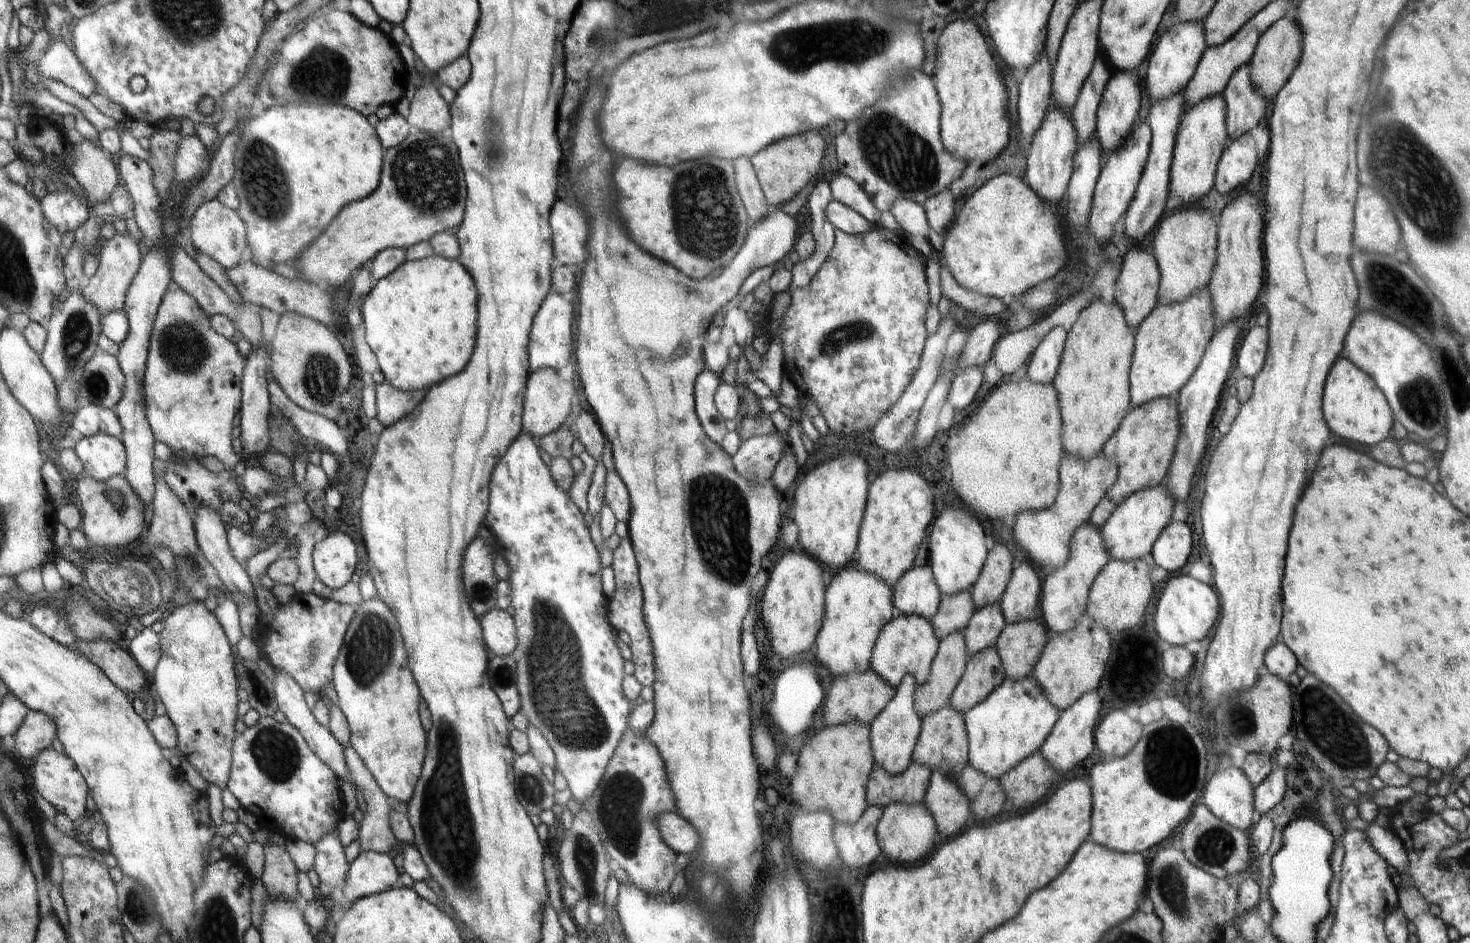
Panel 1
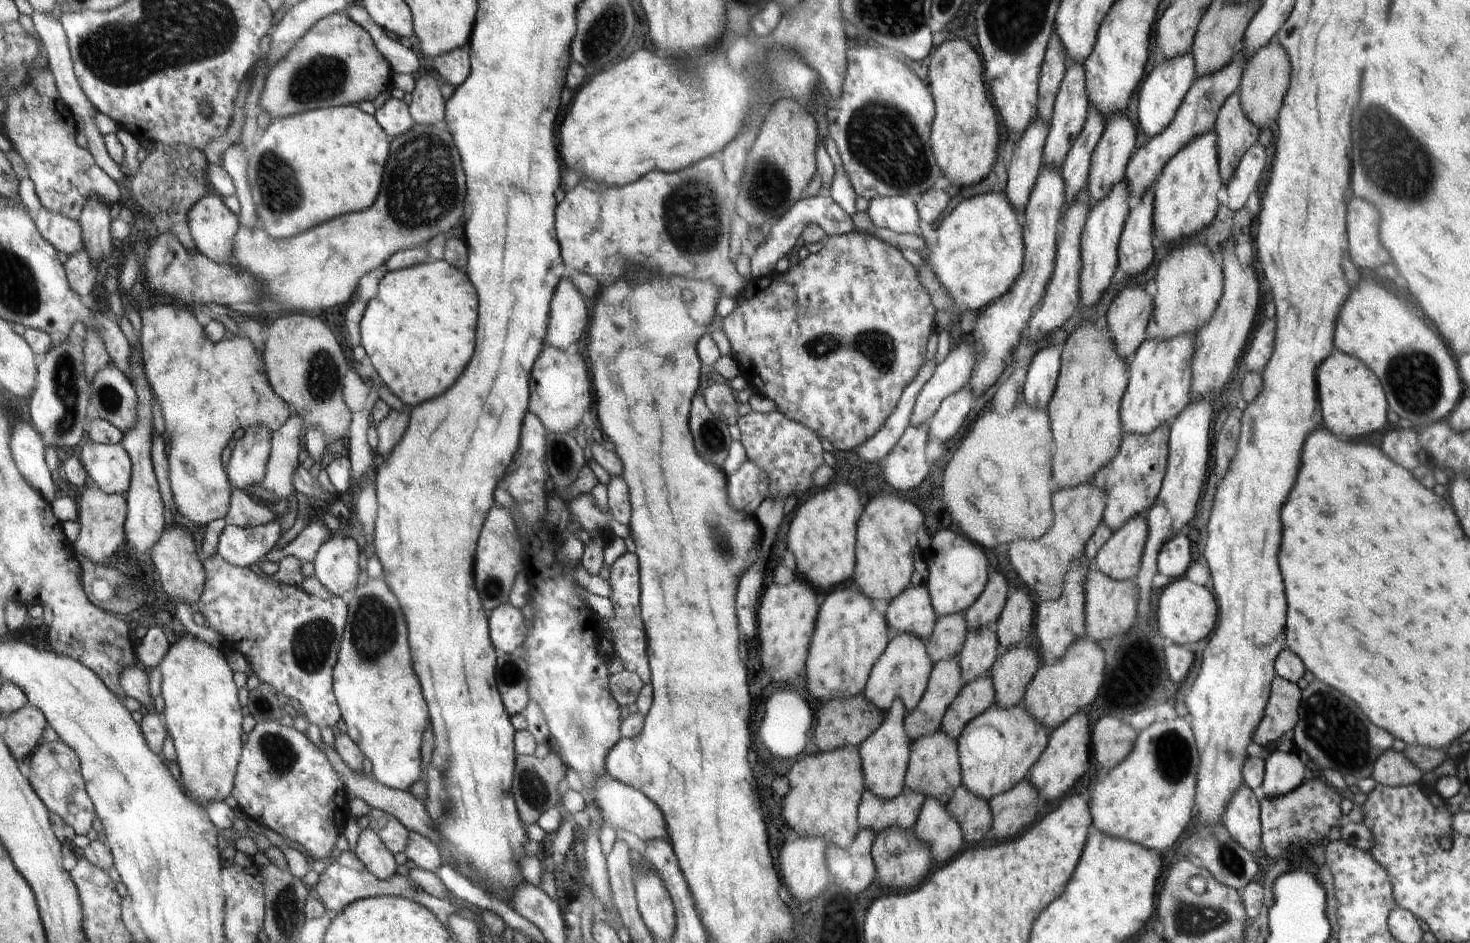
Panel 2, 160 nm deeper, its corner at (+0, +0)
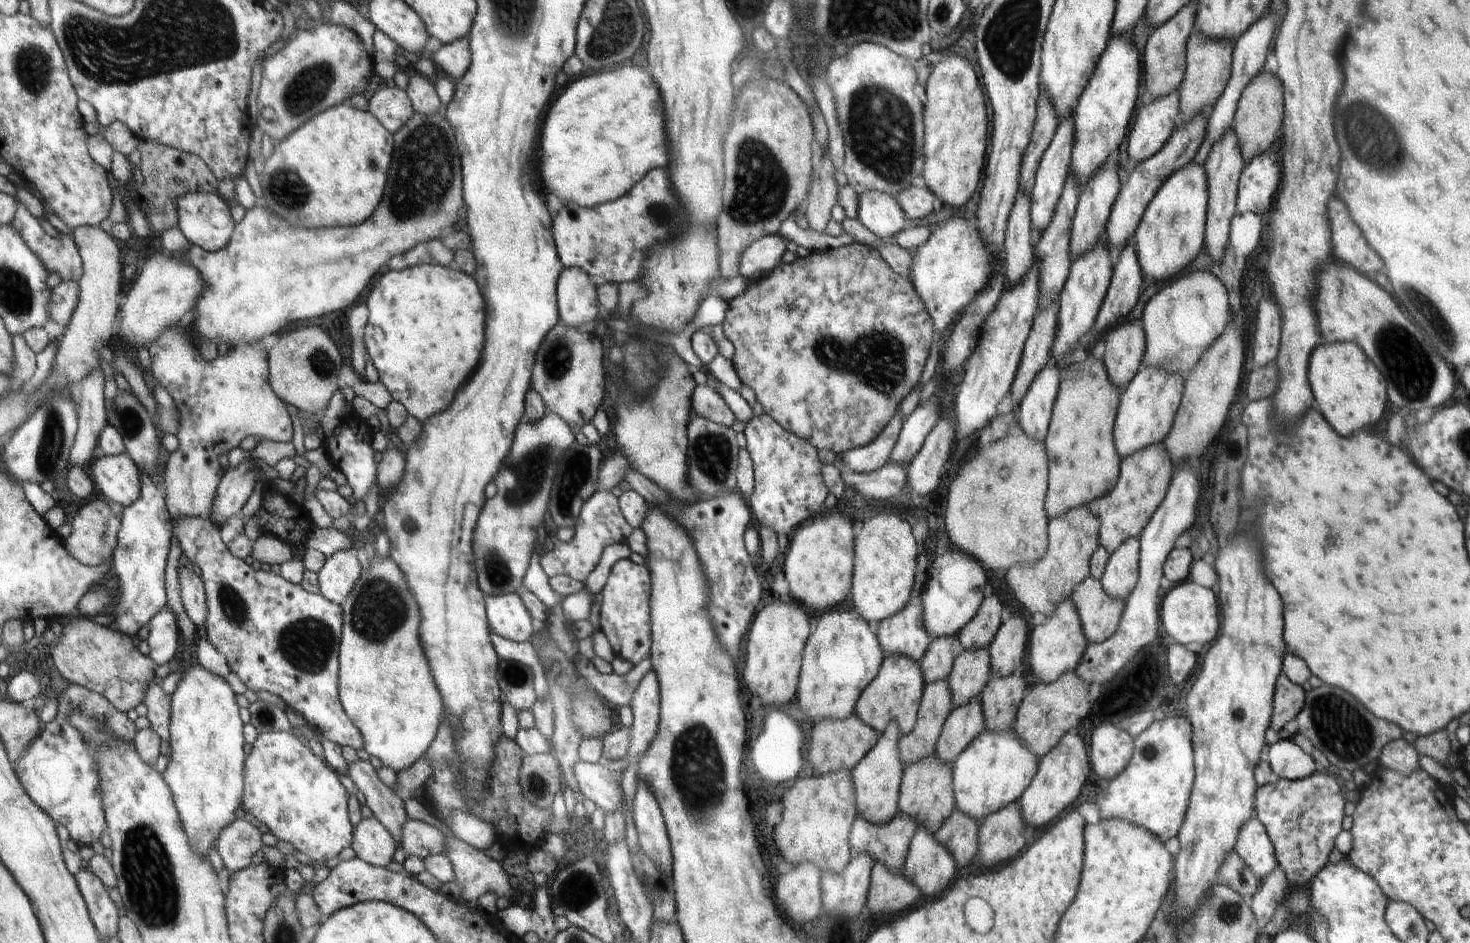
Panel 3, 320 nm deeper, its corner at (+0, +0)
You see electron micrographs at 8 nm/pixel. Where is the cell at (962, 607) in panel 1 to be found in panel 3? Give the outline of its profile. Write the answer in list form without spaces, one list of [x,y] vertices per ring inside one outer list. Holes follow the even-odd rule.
[[[942,637],[932,640],[921,658],[920,668],[924,674],[925,684],[946,681],[953,667],[951,646],[954,637]]]

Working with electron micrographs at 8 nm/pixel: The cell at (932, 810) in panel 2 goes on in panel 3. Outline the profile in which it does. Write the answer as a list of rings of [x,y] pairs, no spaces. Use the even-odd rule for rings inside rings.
[[[918,825],[914,836],[911,838],[909,851],[903,864],[903,872],[910,881],[926,893],[924,899],[938,897],[946,889],[950,888],[950,880],[956,874],[956,858],[942,845],[932,833],[928,832],[922,825]]]

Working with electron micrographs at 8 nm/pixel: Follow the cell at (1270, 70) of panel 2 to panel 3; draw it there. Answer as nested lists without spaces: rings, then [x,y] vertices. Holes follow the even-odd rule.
[[[1272,73],[1256,76],[1242,92],[1232,127],[1245,164],[1250,163],[1256,156],[1267,153],[1272,142],[1276,140],[1276,132],[1282,126],[1282,118],[1284,118],[1284,98],[1282,88],[1278,84],[1278,76]]]

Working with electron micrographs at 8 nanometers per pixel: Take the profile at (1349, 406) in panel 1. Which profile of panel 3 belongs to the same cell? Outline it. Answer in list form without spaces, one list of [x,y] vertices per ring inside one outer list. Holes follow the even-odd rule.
[[[1354,343],[1320,344],[1310,356],[1308,381],[1320,412],[1340,436],[1350,436],[1354,434],[1354,428],[1376,422],[1384,414],[1387,402],[1386,384],[1378,368]]]

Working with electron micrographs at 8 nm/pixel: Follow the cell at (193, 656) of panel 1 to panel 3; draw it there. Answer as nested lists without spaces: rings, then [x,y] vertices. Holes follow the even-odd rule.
[[[199,664],[188,669],[186,675],[178,683],[172,696],[172,718],[169,722],[171,738],[169,746],[172,749],[170,761],[161,774],[166,784],[171,788],[181,823],[192,842],[193,850],[208,856],[212,842],[229,824],[234,822],[234,814],[244,801],[245,768],[244,738],[242,738],[242,720],[238,716],[238,705],[234,694],[224,679],[212,675]]]

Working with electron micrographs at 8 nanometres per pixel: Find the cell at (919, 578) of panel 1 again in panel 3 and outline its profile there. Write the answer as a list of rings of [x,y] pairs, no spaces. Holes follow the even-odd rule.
[[[914,601],[907,604],[904,610],[898,614],[884,619],[877,628],[877,639],[886,656],[904,655],[913,661],[920,662],[930,644],[930,636],[924,626],[924,608],[920,601]]]

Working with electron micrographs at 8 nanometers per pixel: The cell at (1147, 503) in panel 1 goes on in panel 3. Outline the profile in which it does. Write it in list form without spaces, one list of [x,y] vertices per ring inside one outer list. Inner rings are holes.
[[[1139,539],[1122,543],[1107,560],[1100,584],[1108,596],[1124,601],[1134,590],[1139,577]]]

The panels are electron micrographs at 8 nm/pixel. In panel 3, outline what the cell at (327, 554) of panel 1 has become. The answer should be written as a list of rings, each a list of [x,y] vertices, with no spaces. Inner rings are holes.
[[[352,548],[338,551],[328,557],[318,574],[319,593],[329,601],[342,606],[361,576],[360,564]]]

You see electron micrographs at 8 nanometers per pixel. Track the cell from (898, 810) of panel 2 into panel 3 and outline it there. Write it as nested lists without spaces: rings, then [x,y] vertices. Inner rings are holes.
[[[897,812],[885,825],[875,825],[858,816],[852,826],[849,844],[852,854],[869,854],[876,863],[900,873],[905,863],[917,820]]]

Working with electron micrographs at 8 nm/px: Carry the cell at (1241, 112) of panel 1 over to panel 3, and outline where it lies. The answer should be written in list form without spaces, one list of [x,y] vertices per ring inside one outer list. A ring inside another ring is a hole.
[[[1230,128],[1223,138],[1212,145],[1210,152],[1203,164],[1207,176],[1208,210],[1206,217],[1205,248],[1214,260],[1222,260],[1224,250],[1229,244],[1229,231],[1232,218],[1236,215],[1236,198],[1239,186],[1239,179],[1246,164],[1241,158],[1237,144],[1237,136]]]

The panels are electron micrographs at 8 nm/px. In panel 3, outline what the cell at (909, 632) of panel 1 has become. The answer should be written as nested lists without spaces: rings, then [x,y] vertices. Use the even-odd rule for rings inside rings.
[[[890,655],[882,663],[880,674],[865,688],[861,698],[857,700],[854,714],[878,734],[882,734],[890,723],[896,721],[901,735],[907,735],[916,726],[925,685],[924,674],[918,662],[904,655]]]

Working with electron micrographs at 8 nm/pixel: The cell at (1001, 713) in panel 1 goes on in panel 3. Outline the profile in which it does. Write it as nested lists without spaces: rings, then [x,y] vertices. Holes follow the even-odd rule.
[[[984,730],[952,764],[956,809],[982,822],[990,813],[1016,803],[1036,774],[1040,760],[1017,739],[1013,730],[994,733]]]

